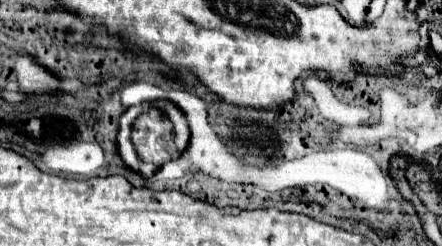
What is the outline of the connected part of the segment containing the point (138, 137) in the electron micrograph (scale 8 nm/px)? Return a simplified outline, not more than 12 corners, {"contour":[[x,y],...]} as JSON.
{"contour":[[157,107],[137,117],[131,141],[157,167],[177,153],[173,123]]}

